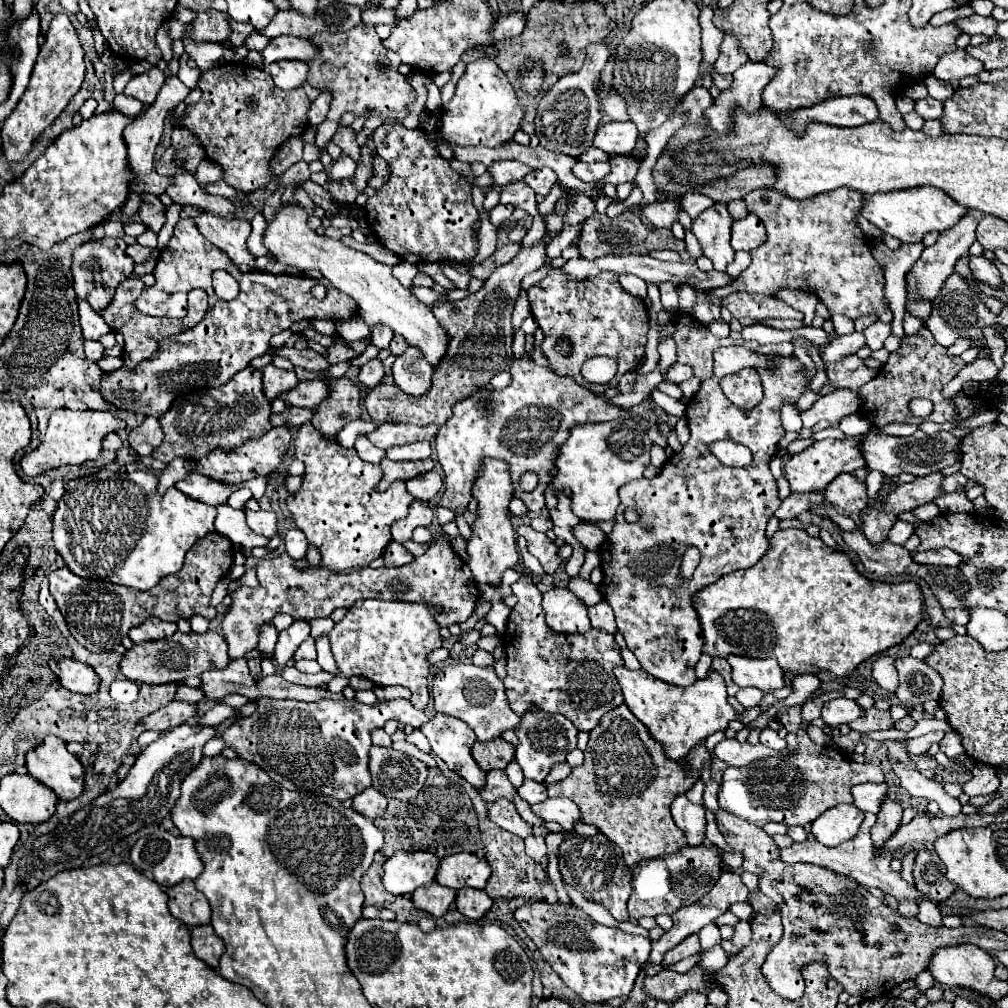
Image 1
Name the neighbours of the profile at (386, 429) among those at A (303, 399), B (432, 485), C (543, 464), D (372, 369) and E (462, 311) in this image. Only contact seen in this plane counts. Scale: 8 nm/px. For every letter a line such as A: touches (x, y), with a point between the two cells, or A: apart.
A: apart
B: apart
C: touches (436, 434)
D: apart
E: touches (410, 424)

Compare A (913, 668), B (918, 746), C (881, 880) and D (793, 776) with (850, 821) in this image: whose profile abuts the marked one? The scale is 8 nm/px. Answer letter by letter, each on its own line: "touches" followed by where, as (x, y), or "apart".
A: apart
B: apart
C: touches (844, 840)
D: touches (831, 807)

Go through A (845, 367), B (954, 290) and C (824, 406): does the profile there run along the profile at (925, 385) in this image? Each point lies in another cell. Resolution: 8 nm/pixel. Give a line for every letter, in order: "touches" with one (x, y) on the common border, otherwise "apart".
A: touches (868, 382)
B: touches (934, 338)
C: touches (860, 401)

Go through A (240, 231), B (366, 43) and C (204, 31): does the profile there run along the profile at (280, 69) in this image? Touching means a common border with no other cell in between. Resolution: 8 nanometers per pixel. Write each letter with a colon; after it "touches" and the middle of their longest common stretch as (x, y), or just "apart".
A: apart
B: touches (308, 72)
C: apart

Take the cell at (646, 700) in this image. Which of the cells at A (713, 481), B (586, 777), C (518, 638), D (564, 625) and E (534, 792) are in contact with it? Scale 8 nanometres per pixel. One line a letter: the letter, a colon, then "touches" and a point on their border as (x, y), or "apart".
A: touches (665, 680)
B: touches (656, 738)
C: touches (618, 682)
D: apart
E: apart

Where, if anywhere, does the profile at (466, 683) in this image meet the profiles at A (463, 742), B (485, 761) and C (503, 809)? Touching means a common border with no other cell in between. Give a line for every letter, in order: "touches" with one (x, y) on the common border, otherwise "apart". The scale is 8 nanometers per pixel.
A: touches (444, 713)
B: touches (488, 740)
C: apart

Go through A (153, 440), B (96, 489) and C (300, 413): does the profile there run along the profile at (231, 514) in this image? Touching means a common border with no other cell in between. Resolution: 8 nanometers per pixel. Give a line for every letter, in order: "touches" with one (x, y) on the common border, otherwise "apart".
A: apart
B: touches (214, 518)
C: apart

